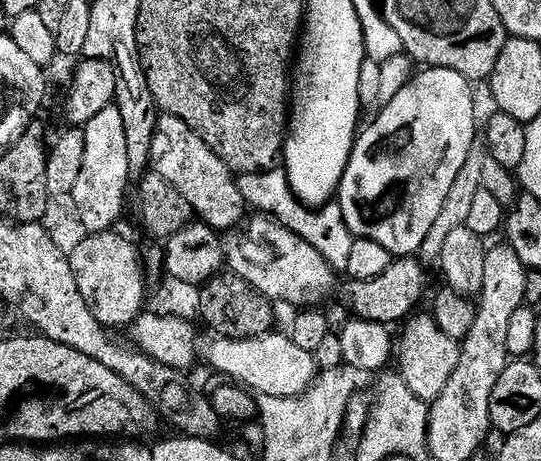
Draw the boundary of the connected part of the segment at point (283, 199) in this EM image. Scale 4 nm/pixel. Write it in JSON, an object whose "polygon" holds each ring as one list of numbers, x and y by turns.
{"polygon":[[276,166,263,173,245,173,238,175,237,187,243,194,246,203,262,215,274,217,277,222,294,231,301,239,306,240,320,255,331,264,334,270,344,272,354,243,354,235,347,226,342,209,338,203,311,209,295,197,290,188,289,178,284,167]]}

